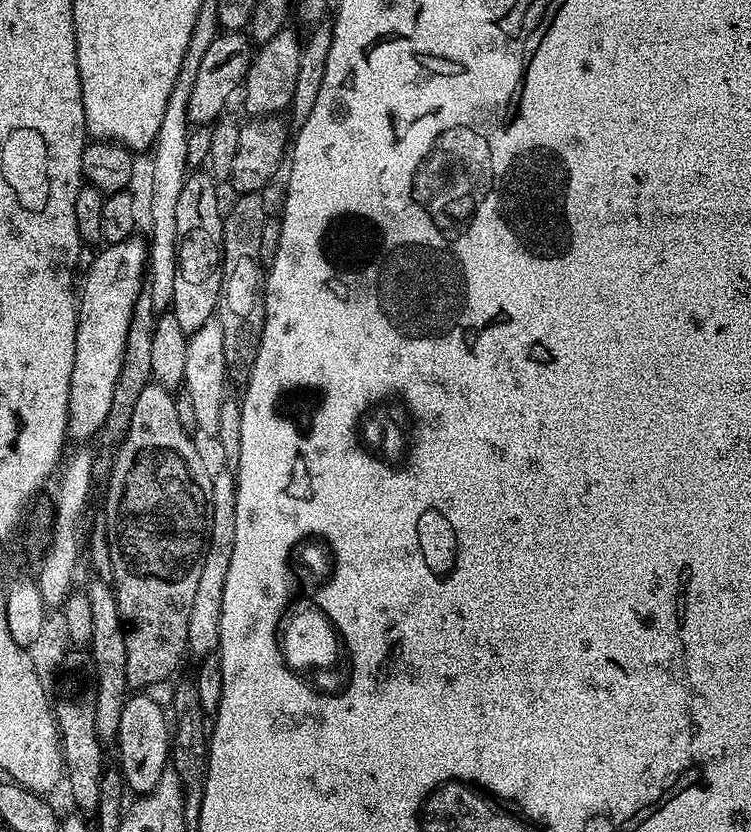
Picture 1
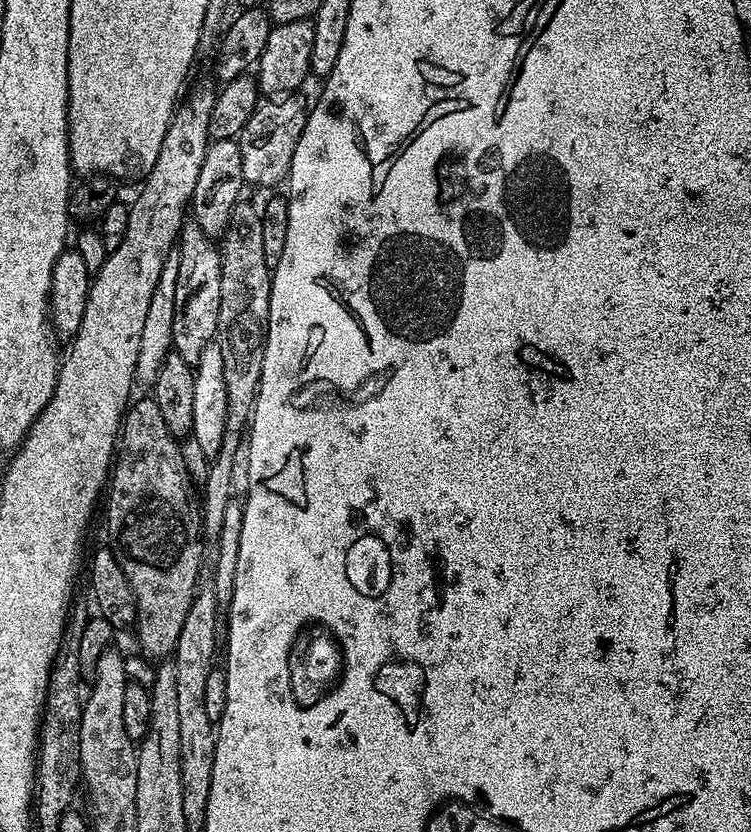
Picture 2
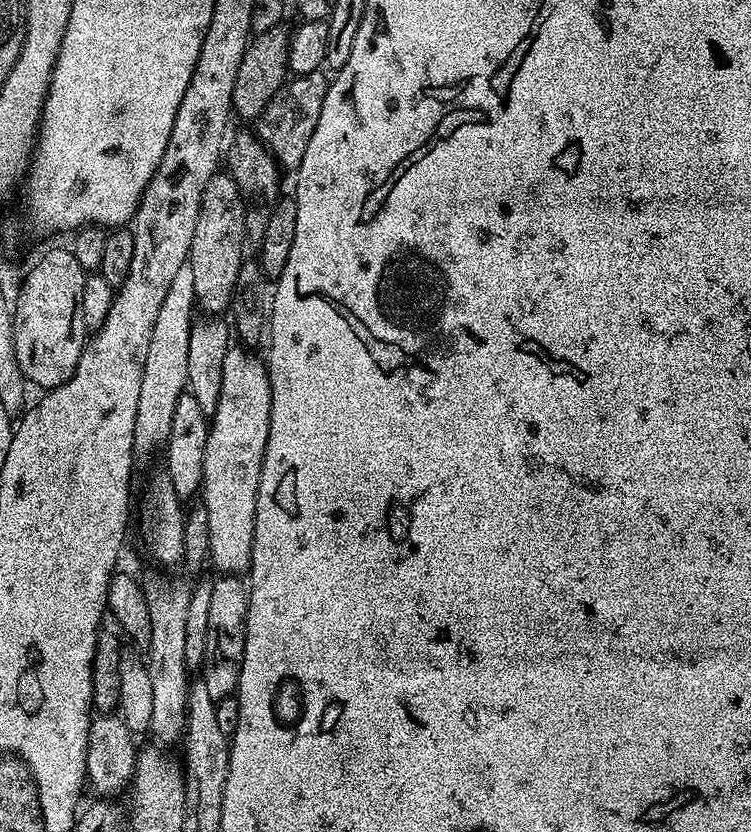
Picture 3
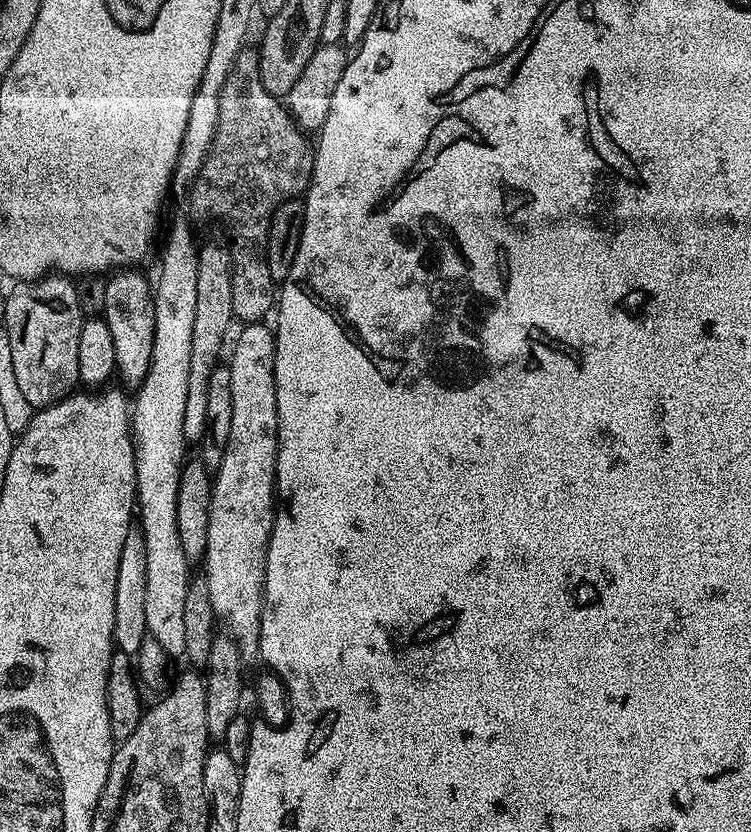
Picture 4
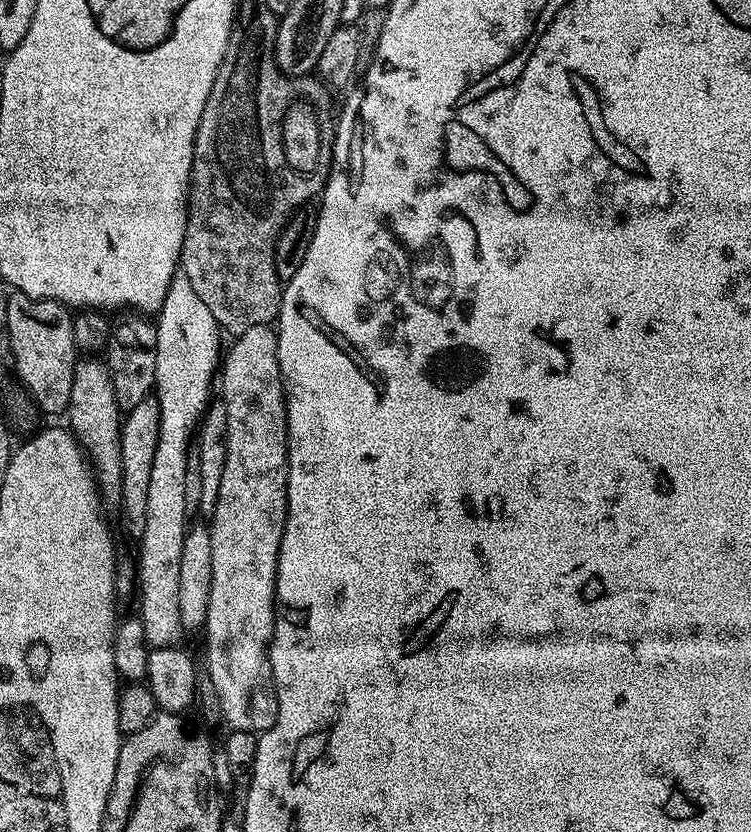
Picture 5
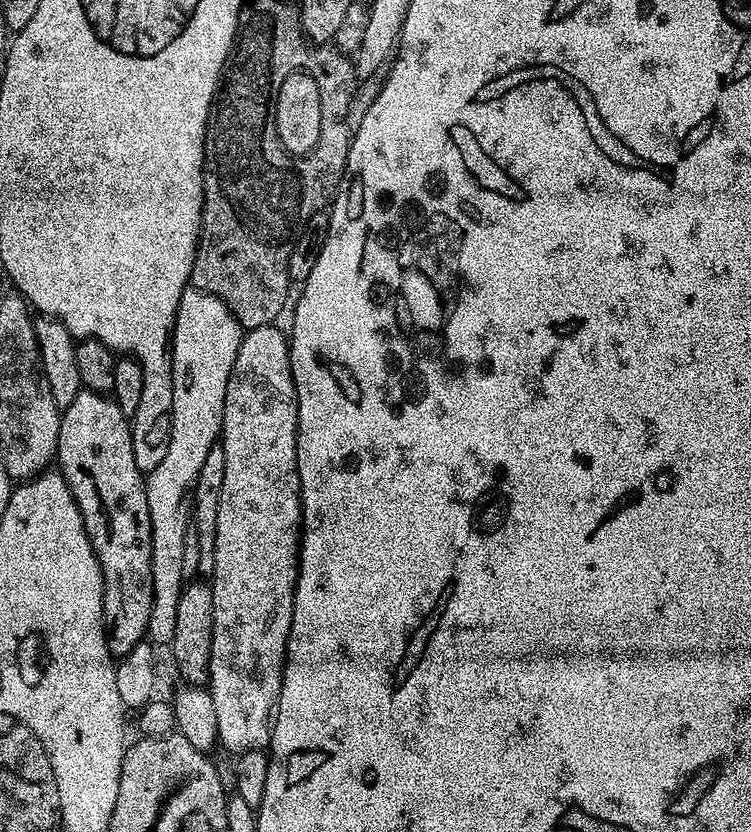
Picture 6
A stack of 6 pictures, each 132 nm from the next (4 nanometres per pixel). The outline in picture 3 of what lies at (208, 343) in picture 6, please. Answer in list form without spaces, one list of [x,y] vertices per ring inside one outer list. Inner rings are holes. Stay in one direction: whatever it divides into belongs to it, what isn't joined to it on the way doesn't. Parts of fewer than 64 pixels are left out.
[[[189,263],[178,270],[174,282],[170,282],[170,294],[166,294],[162,302],[162,310],[158,310],[158,319],[154,321],[154,334],[150,334],[150,350],[146,350],[146,366],[142,370],[142,390],[138,394],[138,414],[134,422],[134,438],[132,447],[137,453],[152,452],[163,449],[164,443],[168,441],[170,434],[170,418],[174,416],[174,405],[178,402],[180,395],[188,386],[188,375],[186,374],[186,353],[190,350],[190,329],[194,323],[192,310],[197,307],[193,271]],[[152,580],[143,585],[145,598],[148,600],[150,612],[151,637],[146,647],[146,663],[150,674],[150,687],[153,695],[153,709],[150,714],[150,732],[156,735],[161,745],[168,746],[171,740],[176,741],[184,731],[184,713],[186,712],[186,698],[190,683],[190,669],[186,664],[185,635],[186,614],[189,589],[180,585],[176,580]]]

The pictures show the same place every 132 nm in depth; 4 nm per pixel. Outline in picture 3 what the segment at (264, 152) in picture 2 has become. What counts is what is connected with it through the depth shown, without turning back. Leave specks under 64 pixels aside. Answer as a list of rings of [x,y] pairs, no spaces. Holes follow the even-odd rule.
[[[319,71],[293,77],[270,100],[266,110],[257,121],[257,136],[285,171],[288,169],[294,172],[300,168],[302,157],[306,154],[306,146],[313,137],[330,83],[327,75],[324,75],[323,71]]]

